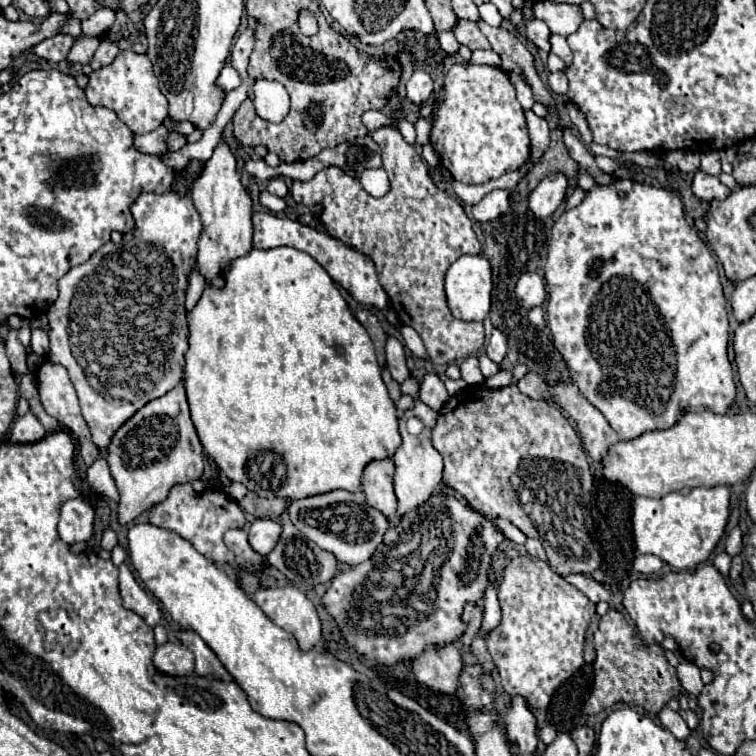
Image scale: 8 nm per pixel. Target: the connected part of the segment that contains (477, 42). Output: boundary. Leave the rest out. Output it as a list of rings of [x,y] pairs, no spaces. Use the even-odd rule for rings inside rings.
[[[457,20],[455,28],[453,28],[453,34],[455,34],[457,42],[463,44],[463,46],[467,46],[469,50],[475,50],[475,48],[489,50],[487,38],[479,32],[477,24],[471,22],[471,20]]]

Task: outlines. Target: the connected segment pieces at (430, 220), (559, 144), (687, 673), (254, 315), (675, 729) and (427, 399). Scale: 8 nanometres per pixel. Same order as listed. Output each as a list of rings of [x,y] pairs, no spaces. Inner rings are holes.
[[[395,128],[375,130],[375,132],[371,132],[371,138],[377,142],[379,148],[383,148],[381,150],[383,168],[391,180],[391,190],[383,198],[371,198],[363,190],[363,186],[357,178],[347,176],[343,170],[339,170],[335,166],[317,172],[317,176],[309,182],[293,182],[291,196],[295,202],[321,204],[323,206],[321,218],[323,218],[325,230],[333,238],[341,240],[345,246],[359,250],[363,256],[367,256],[373,262],[379,282],[381,282],[383,290],[387,292],[391,308],[395,310],[399,322],[417,330],[417,334],[423,338],[423,344],[425,344],[427,354],[433,364],[461,362],[467,356],[471,356],[473,352],[481,350],[485,332],[483,332],[483,324],[471,324],[471,322],[455,320],[451,316],[447,302],[445,302],[443,278],[445,278],[447,268],[459,256],[481,252],[481,244],[471,228],[471,218],[465,214],[463,206],[457,200],[453,200],[451,196],[447,196],[443,190],[437,188],[437,184],[429,176],[429,168],[423,164],[417,150],[411,144],[407,144],[403,140],[403,136],[399,132],[395,132]]]
[[[553,130],[549,150],[545,150],[545,154],[535,164],[535,168],[531,168],[531,172],[527,172],[527,192],[531,192],[545,176],[549,176],[553,172],[561,172],[567,178],[575,178],[579,174],[577,170],[579,170],[579,166],[575,164],[573,158],[569,158],[569,154],[565,150],[561,130]]]
[[[681,662],[677,666],[677,678],[683,686],[683,690],[689,694],[689,696],[699,696],[699,692],[703,690],[703,682],[701,682],[701,676],[699,676],[699,668],[693,664],[693,662]]]
[[[279,246],[273,250],[253,248],[247,256],[235,258],[229,264],[229,268],[223,270],[223,280],[225,280],[225,286],[221,288],[207,284],[199,302],[187,314],[189,350],[185,352],[185,360],[187,360],[185,390],[187,390],[189,408],[191,408],[191,418],[205,452],[213,458],[213,462],[221,468],[221,472],[225,472],[225,476],[231,482],[241,482],[247,490],[263,498],[283,496],[287,500],[297,500],[297,498],[309,498],[315,494],[325,494],[337,488],[343,488],[347,492],[359,492],[365,464],[371,460],[393,458],[397,446],[401,444],[401,436],[397,428],[397,410],[381,380],[381,368],[377,364],[375,348],[365,328],[349,312],[345,298],[341,296],[341,292],[337,290],[329,274],[323,270],[323,266],[317,264],[309,254],[301,250],[287,248],[287,246]]]
[[[663,706],[663,708],[661,708],[661,712],[659,712],[659,720],[661,720],[661,724],[663,724],[669,732],[673,732],[675,738],[685,740],[685,738],[689,736],[689,728],[687,728],[685,720],[679,716],[679,712],[671,710],[669,706]]]
[[[425,374],[419,388],[419,400],[437,412],[443,408],[443,404],[447,404],[449,394],[437,374]]]

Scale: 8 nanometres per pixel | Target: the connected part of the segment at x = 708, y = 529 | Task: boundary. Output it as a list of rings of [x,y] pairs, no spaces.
[[[701,486],[701,488],[693,488],[691,494],[673,492],[659,500],[637,496],[633,502],[633,516],[631,516],[637,552],[659,556],[663,562],[667,562],[671,568],[677,570],[695,570],[699,564],[703,564],[709,558],[717,542],[721,540],[727,518],[729,518],[729,486],[713,486],[713,488]]]

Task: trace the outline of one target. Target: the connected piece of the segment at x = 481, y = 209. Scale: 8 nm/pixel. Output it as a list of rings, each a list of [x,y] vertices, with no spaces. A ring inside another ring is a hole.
[[[493,190],[481,202],[471,206],[471,216],[479,222],[489,222],[503,214],[509,208],[509,192],[507,190]]]

